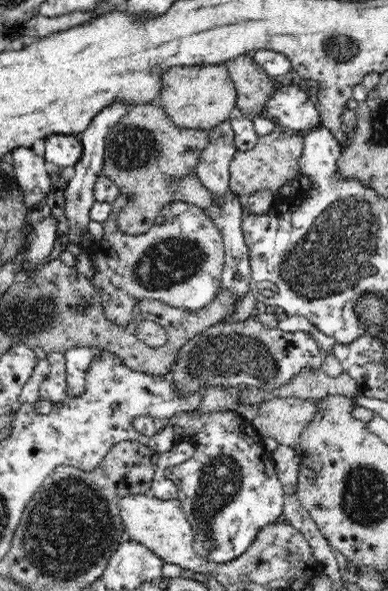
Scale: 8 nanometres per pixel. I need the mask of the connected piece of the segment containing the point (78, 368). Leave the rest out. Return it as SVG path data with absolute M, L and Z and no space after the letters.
M74 347L64 353L66 361L66 390L68 395L81 395L86 389L85 373L93 359L101 355L96 347Z

